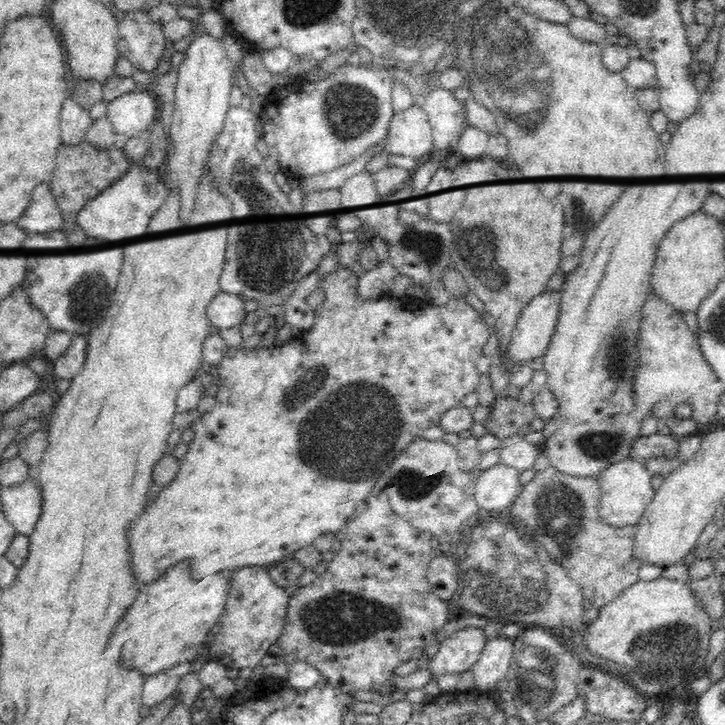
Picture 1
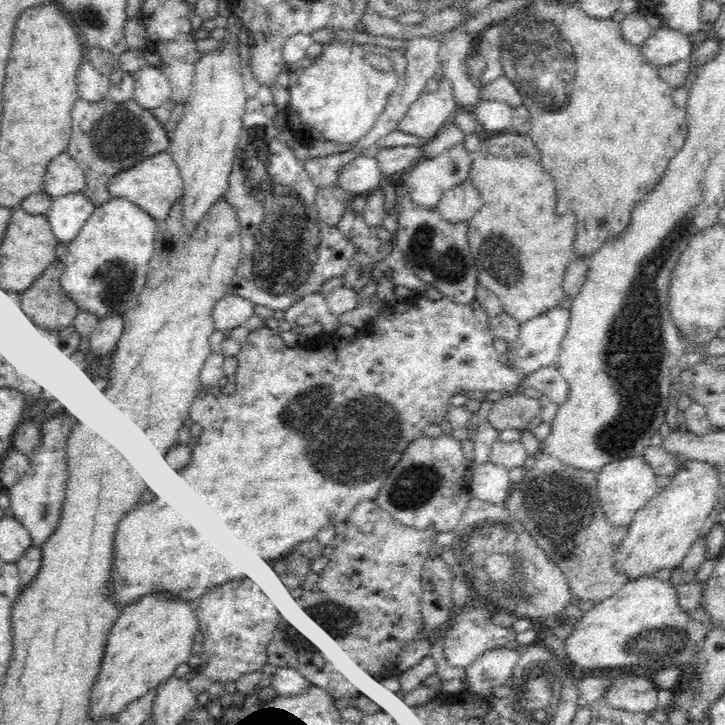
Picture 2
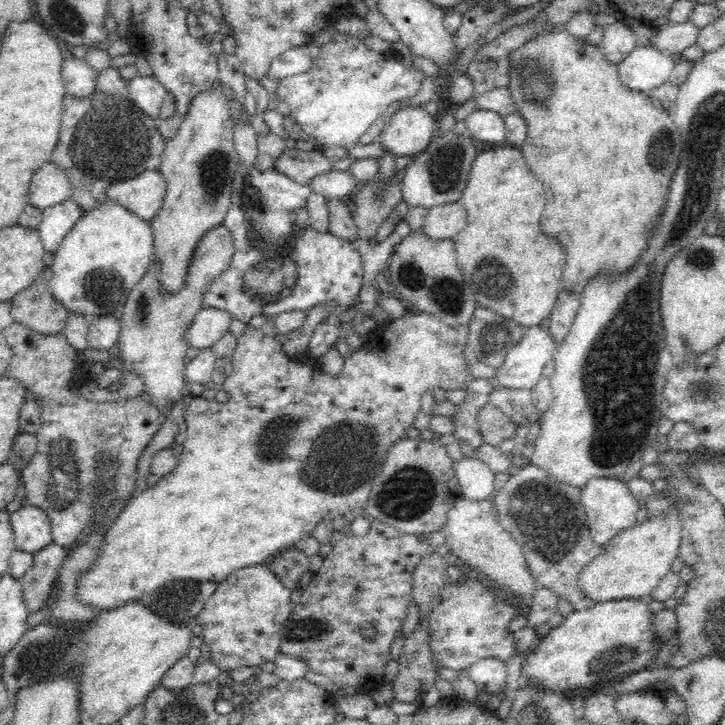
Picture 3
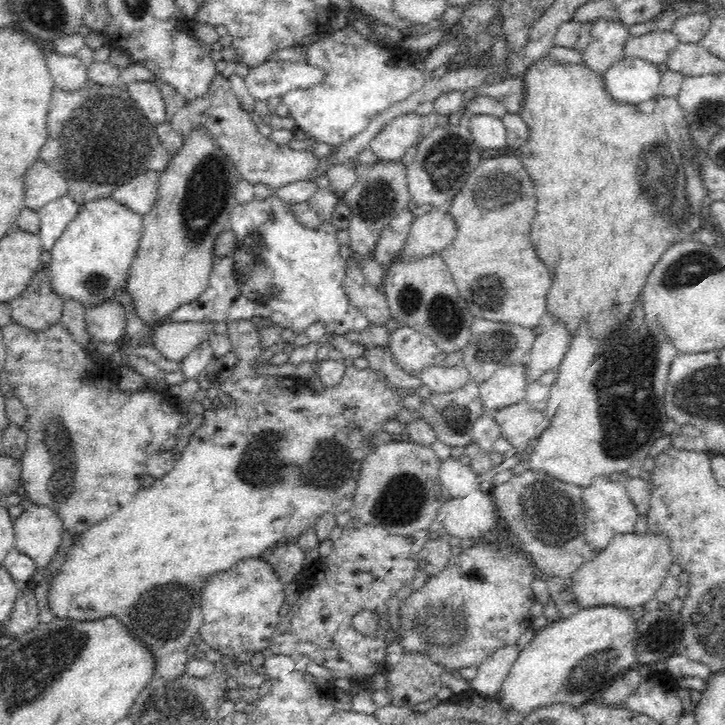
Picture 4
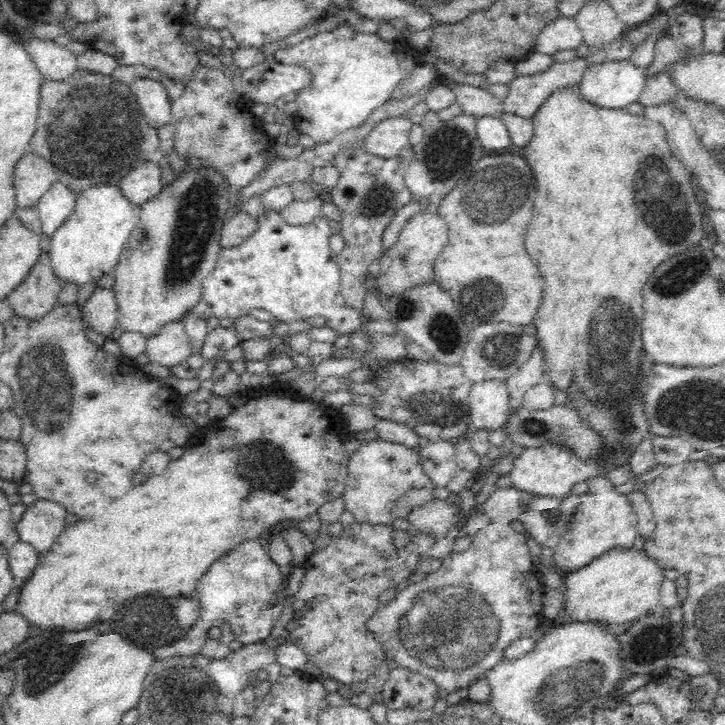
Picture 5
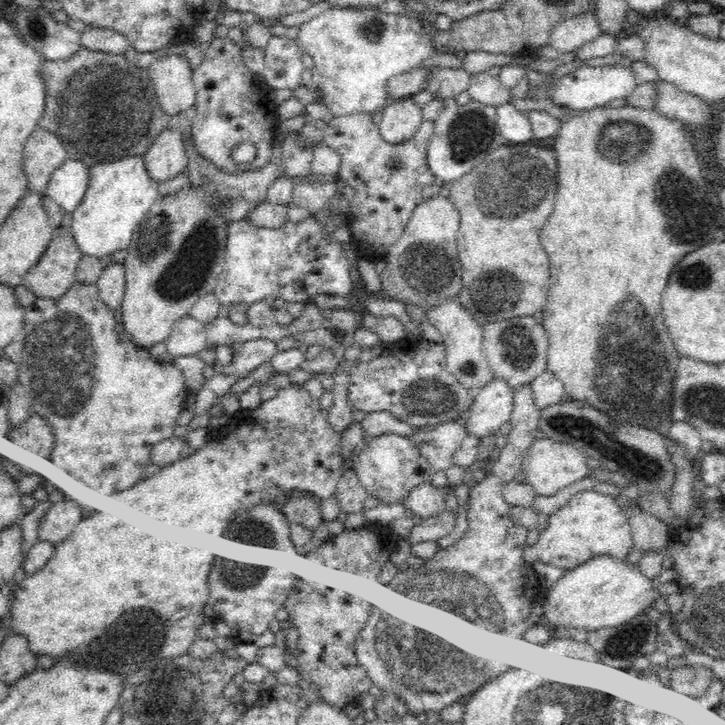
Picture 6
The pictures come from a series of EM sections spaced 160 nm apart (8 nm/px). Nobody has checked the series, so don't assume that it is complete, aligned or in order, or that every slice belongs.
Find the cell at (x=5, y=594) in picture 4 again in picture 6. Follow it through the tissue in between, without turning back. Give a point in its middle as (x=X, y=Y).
(x=0, y=558)

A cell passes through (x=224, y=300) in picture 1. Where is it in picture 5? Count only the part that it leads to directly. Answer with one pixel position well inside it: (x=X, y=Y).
(x=171, y=346)

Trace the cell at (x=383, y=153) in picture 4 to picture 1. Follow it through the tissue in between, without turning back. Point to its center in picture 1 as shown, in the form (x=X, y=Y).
(x=410, y=134)

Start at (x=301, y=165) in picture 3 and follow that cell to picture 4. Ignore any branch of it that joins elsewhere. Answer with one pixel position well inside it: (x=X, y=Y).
(x=258, y=161)

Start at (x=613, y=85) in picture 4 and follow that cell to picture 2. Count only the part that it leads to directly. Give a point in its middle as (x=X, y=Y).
(x=663, y=48)

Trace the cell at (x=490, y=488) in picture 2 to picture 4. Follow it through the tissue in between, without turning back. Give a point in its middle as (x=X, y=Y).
(x=459, y=481)

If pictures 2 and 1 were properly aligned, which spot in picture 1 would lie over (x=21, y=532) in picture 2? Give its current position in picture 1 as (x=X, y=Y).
(x=19, y=524)

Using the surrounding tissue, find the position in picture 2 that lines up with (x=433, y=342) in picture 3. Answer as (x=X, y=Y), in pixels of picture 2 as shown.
(x=441, y=334)

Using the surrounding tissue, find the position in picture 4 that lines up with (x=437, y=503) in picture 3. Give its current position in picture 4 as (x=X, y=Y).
(x=431, y=508)

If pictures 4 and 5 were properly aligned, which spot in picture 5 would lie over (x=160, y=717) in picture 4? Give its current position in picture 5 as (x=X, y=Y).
(x=176, y=709)

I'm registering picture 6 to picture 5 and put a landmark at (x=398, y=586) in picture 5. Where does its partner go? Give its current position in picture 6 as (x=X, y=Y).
(x=392, y=580)

